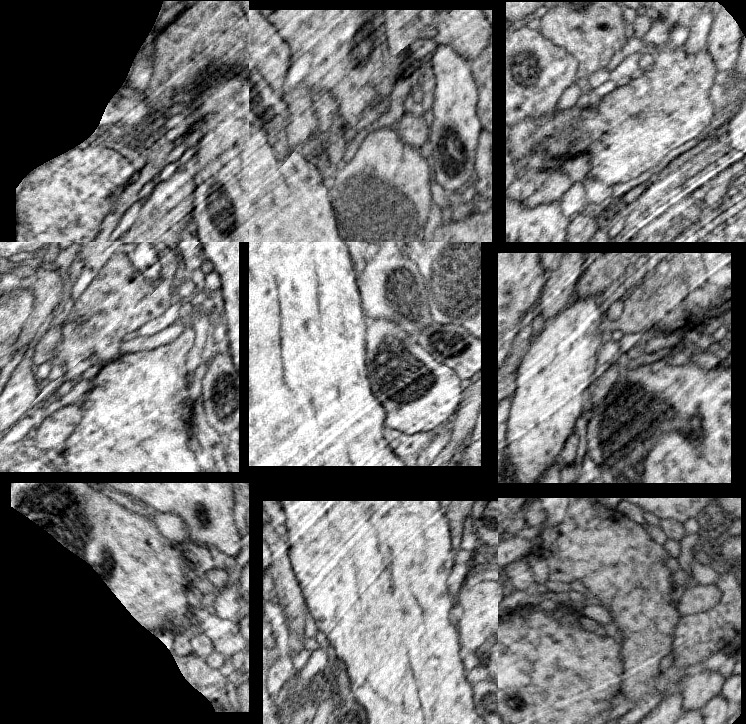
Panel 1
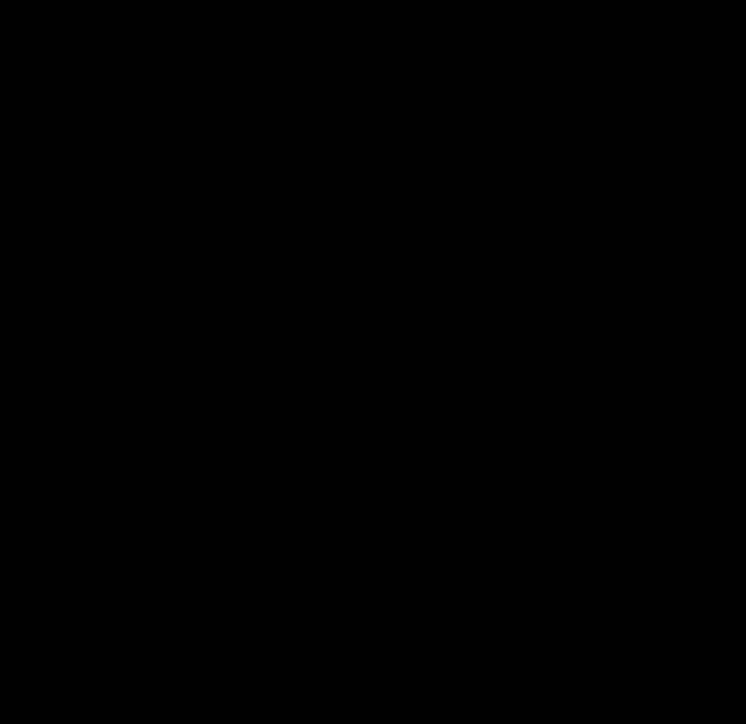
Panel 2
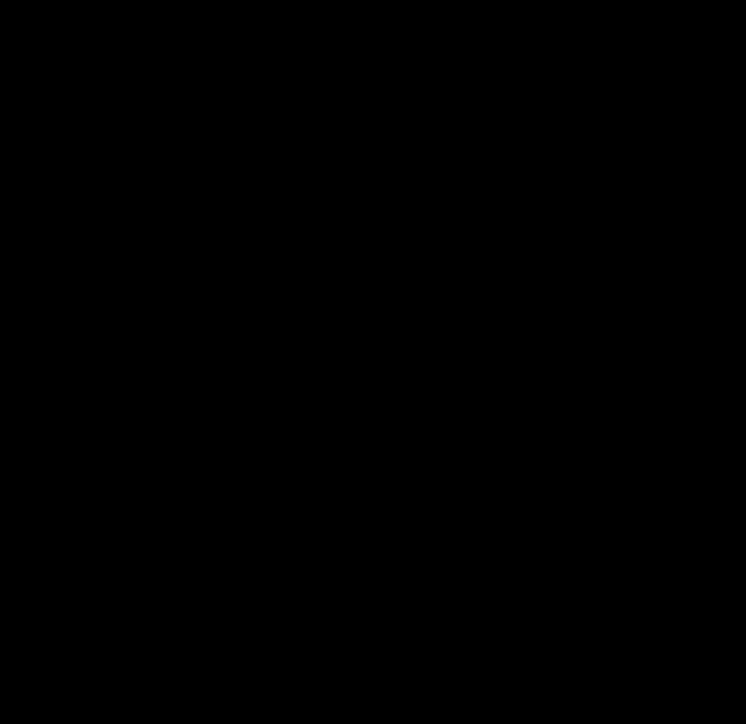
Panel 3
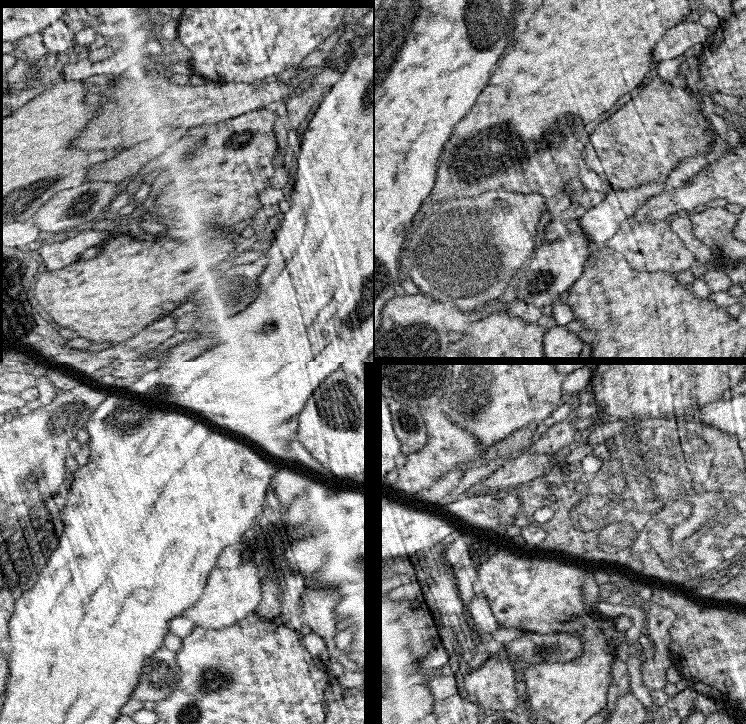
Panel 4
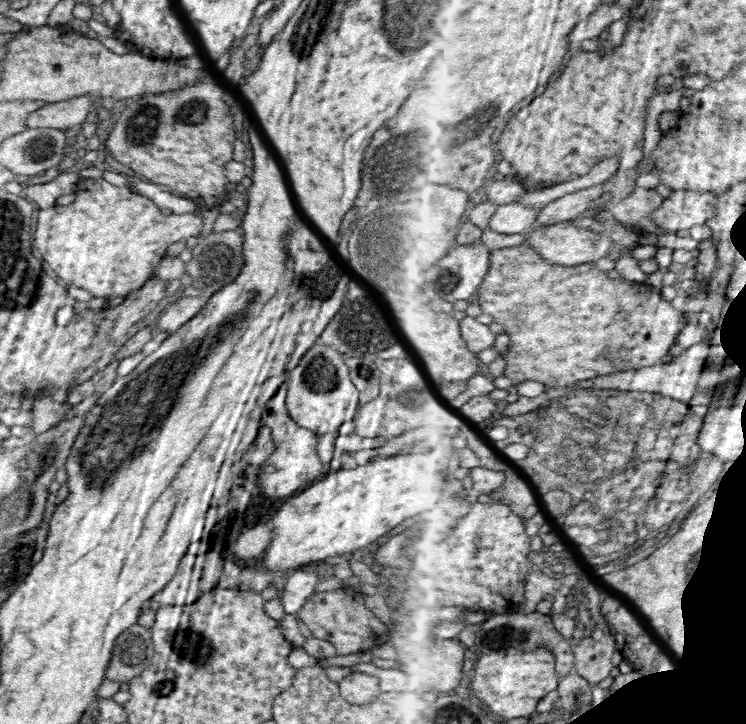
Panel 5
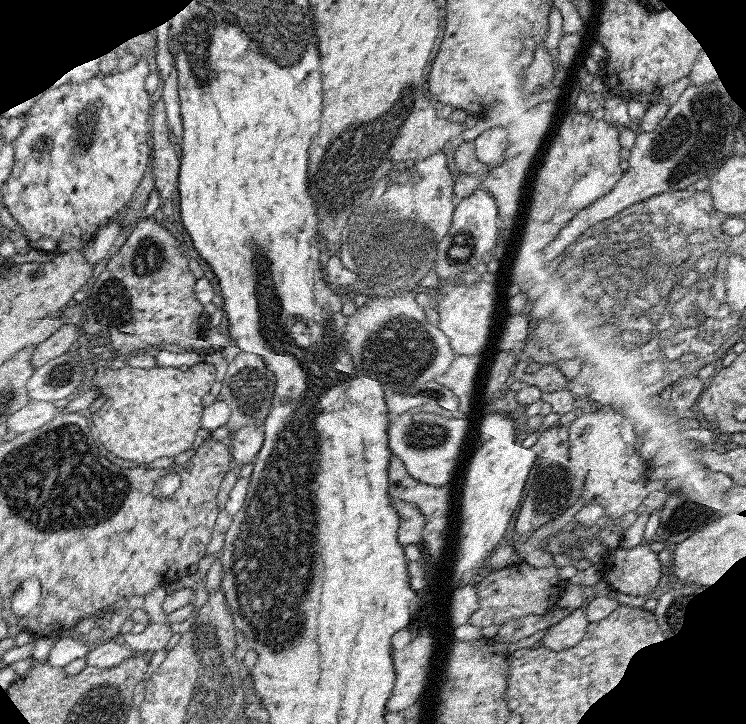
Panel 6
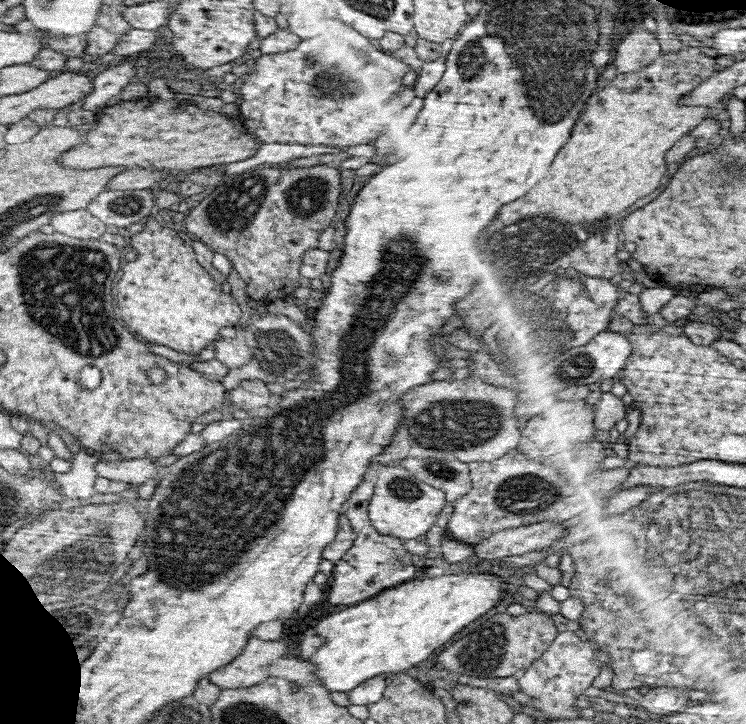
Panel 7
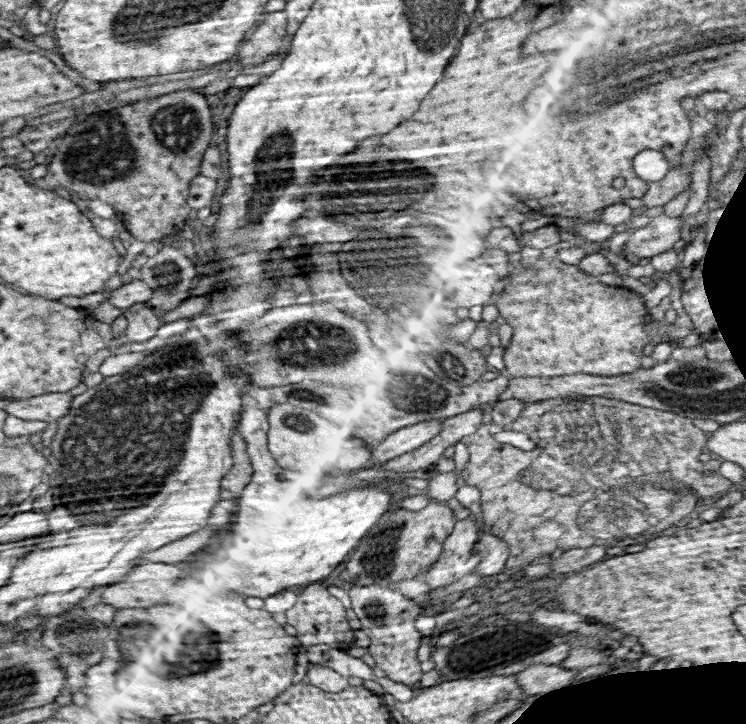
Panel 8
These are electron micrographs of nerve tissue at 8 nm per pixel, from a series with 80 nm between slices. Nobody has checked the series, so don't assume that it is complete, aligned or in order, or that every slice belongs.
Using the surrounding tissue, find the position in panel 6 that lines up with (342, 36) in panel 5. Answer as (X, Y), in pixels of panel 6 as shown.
(235, 80)

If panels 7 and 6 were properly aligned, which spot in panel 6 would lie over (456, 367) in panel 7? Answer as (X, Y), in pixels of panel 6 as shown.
(347, 304)

